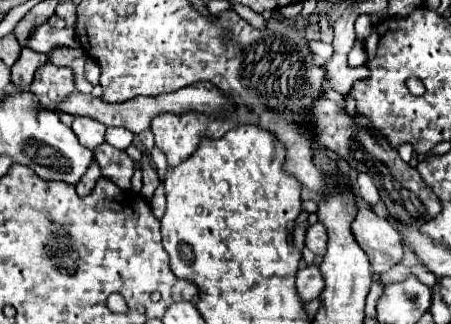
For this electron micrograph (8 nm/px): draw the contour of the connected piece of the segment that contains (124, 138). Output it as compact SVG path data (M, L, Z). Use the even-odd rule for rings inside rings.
M106 128L106 142L120 150L126 150L132 140L133 133L126 128Z

